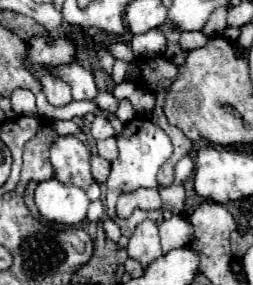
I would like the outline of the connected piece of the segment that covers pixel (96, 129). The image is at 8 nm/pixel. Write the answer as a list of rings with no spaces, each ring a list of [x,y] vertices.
[[[98,115],[96,119],[94,119],[94,123],[90,125],[90,133],[92,133],[92,137],[98,141],[98,139],[108,139],[108,137],[114,137],[116,133],[114,133],[114,129],[112,129],[112,125],[108,123],[108,119],[104,117],[104,115]]]

